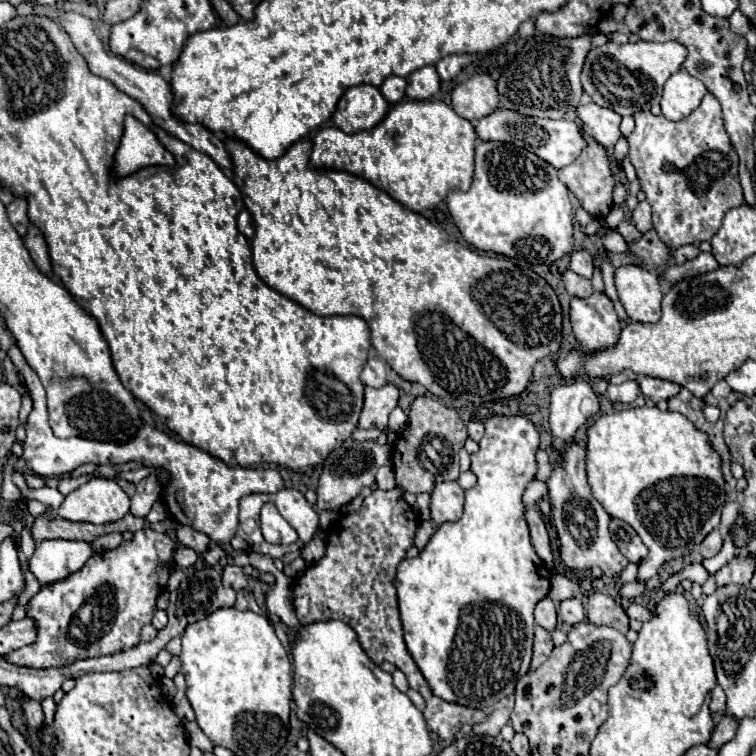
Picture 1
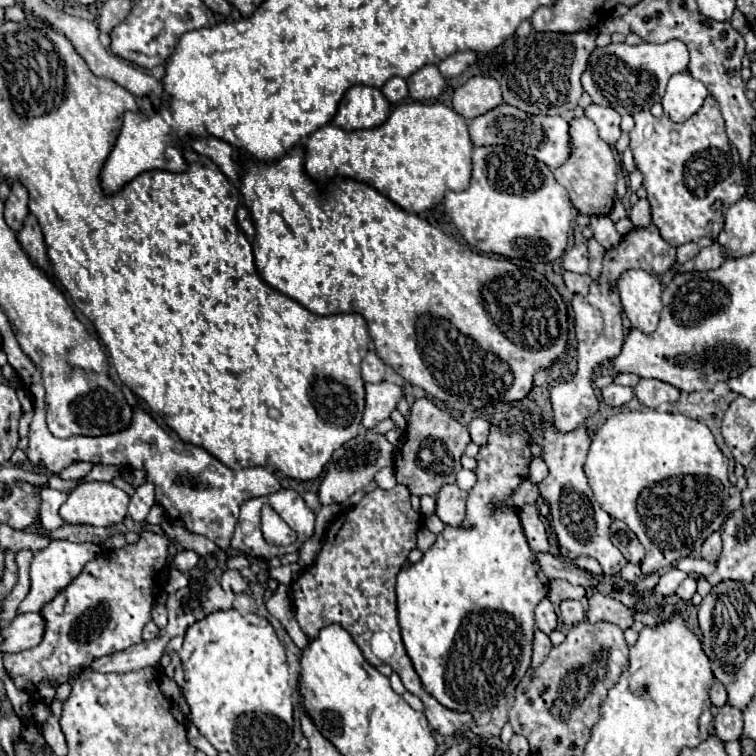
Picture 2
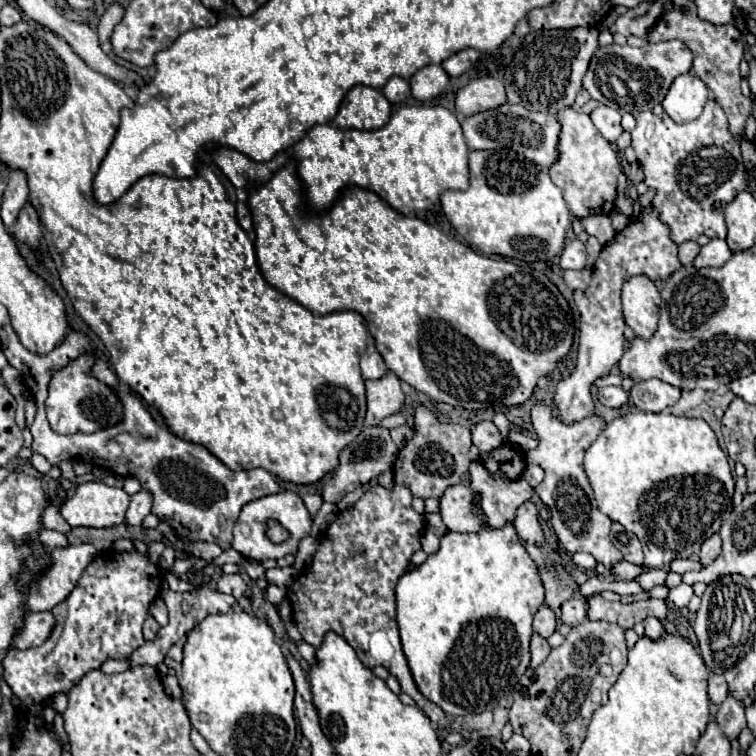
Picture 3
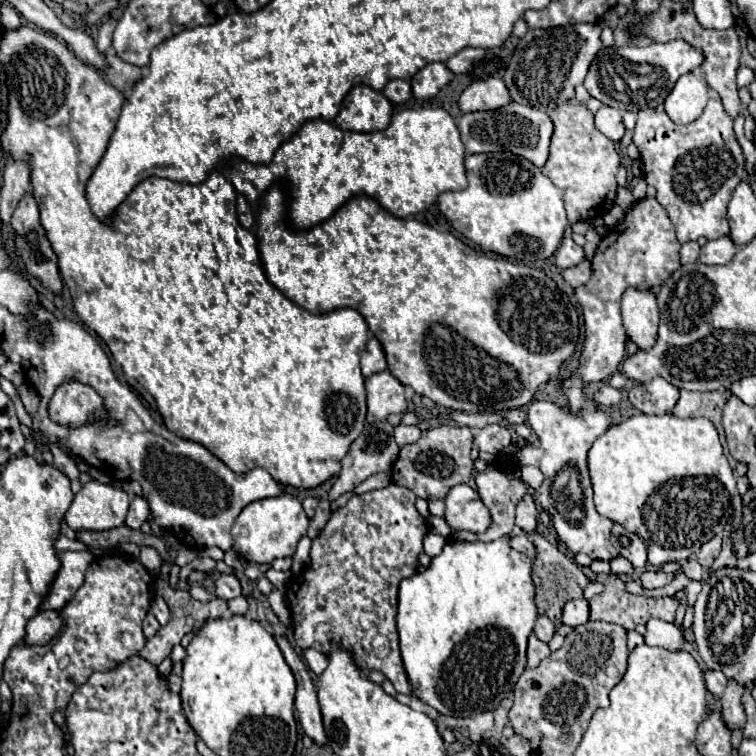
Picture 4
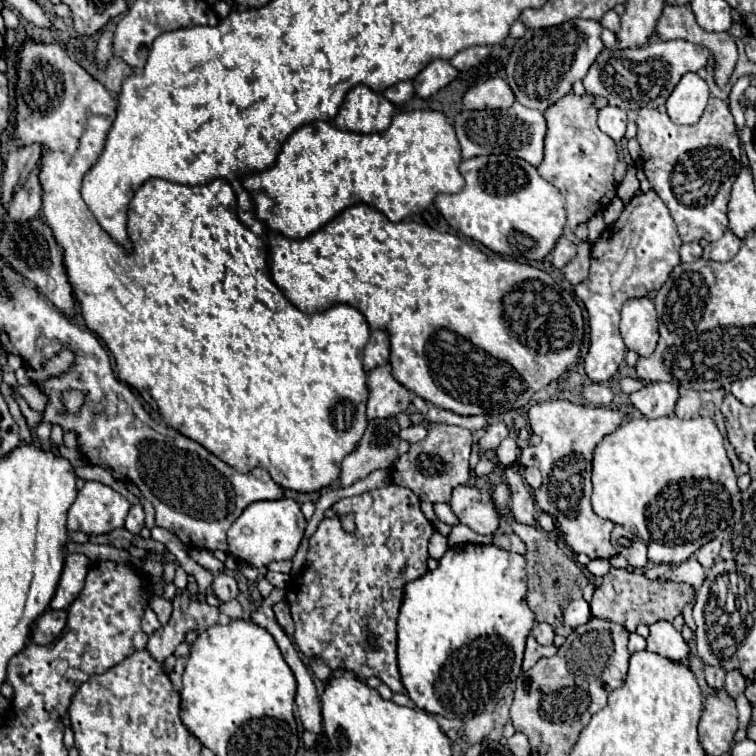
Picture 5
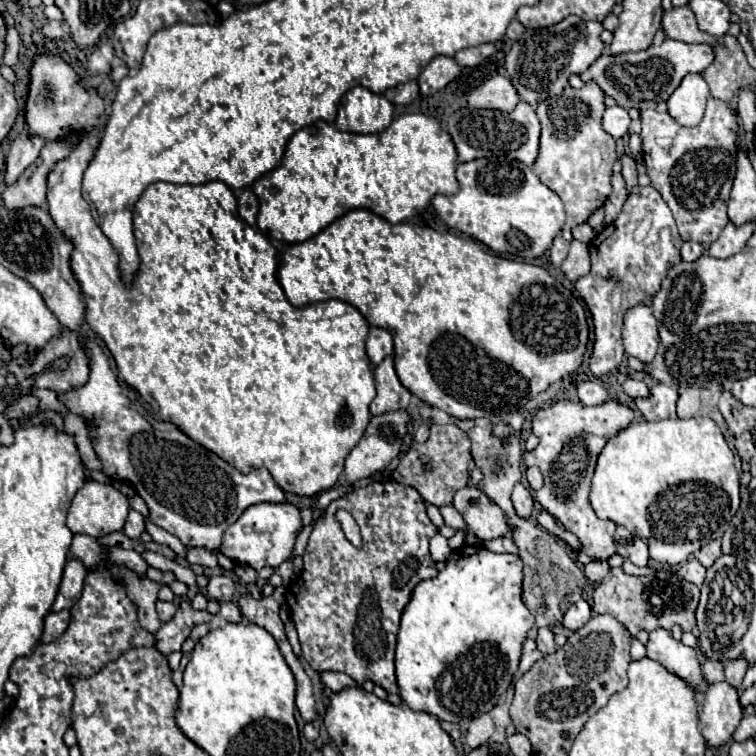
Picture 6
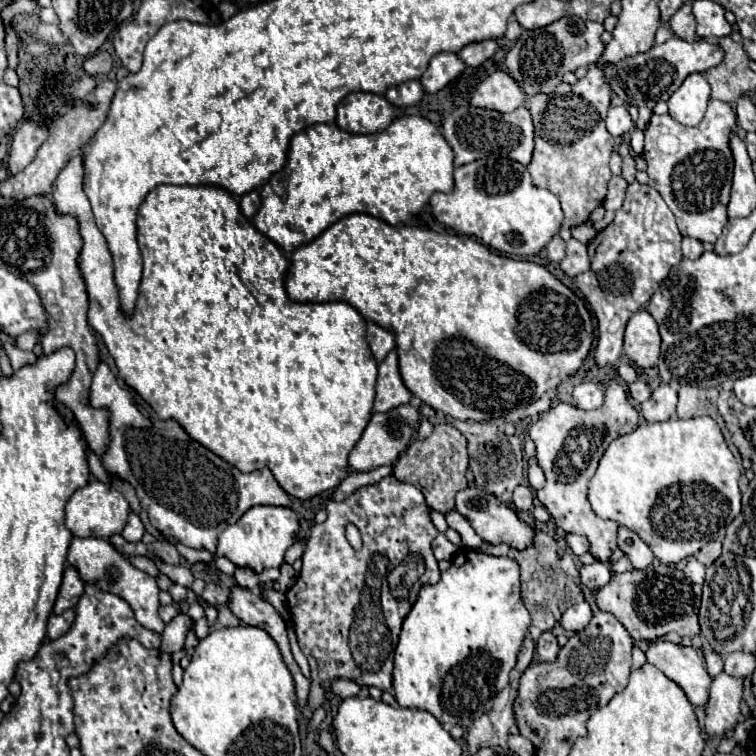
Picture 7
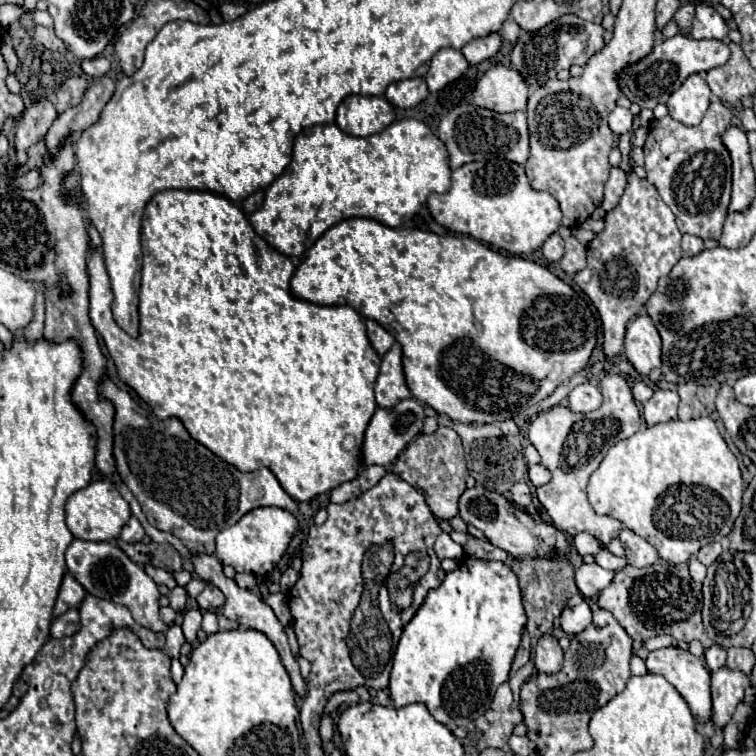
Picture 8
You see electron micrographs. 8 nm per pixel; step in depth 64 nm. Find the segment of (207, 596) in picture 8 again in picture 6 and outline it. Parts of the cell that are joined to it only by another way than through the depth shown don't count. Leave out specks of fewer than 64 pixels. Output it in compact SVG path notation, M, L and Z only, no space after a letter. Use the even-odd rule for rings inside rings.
M228 576L210 578L210 582L206 586L206 596L216 602L230 602L234 598L234 592L236 592L234 582Z

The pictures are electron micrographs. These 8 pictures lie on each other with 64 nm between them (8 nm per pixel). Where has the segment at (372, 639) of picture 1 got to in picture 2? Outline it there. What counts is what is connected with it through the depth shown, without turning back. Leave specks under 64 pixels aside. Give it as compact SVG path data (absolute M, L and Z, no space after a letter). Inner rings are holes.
M400 484L392 490L376 488L368 492L356 506L350 508L350 512L346 512L330 526L316 562L306 572L302 572L298 580L292 582L290 590L296 620L310 640L318 638L320 628L328 624L340 624L360 646L364 658L372 666L378 666L380 660L372 656L368 640L378 630L388 632L396 644L396 652L392 658L388 658L388 664L402 678L404 688L424 702L423 713L428 724L436 732L452 736L456 730L468 724L472 716L452 712L444 708L440 702L436 702L432 696L428 696L428 692L424 692L412 668L412 662L404 650L396 618L396 592L394 592L396 576L406 564L410 550L416 548L416 534L420 526L422 516L412 510L408 488Z

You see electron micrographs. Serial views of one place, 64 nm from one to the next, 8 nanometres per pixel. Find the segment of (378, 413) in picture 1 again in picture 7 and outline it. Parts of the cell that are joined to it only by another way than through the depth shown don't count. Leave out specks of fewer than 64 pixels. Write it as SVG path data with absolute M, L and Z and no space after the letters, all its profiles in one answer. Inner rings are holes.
M394 348L378 366L374 412L388 412L400 404L406 404L410 398L412 394L402 382L400 368L398 368L398 352Z

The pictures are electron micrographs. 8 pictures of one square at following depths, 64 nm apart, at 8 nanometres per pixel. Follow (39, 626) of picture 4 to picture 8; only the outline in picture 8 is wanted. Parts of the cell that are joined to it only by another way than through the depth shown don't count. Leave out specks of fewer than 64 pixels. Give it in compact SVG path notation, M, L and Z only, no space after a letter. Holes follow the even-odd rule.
M70 608L64 616L52 620L50 636L52 638L64 638L64 636L74 636L80 630L80 614L76 608Z

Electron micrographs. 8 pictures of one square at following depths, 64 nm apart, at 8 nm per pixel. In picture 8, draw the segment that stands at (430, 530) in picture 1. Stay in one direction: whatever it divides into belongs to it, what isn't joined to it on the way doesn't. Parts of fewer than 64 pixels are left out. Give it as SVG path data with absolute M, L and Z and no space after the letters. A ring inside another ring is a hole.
M440 534L436 538L434 550L436 550L436 554L438 554L440 560L444 560L444 558L462 558L464 556L462 546L458 546L448 534Z

